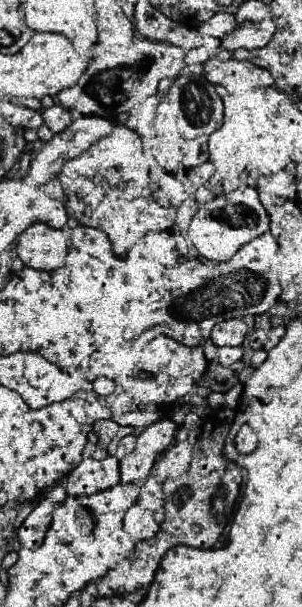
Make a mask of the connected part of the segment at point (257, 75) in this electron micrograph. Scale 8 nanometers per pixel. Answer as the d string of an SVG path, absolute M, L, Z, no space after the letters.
M209 58L203 64L203 76L211 84L225 86L225 90L229 94L239 94L239 92L245 92L245 90L263 88L263 86L273 84L269 70L259 68L249 60L239 62L235 58L227 60L227 62L221 62L219 58Z

